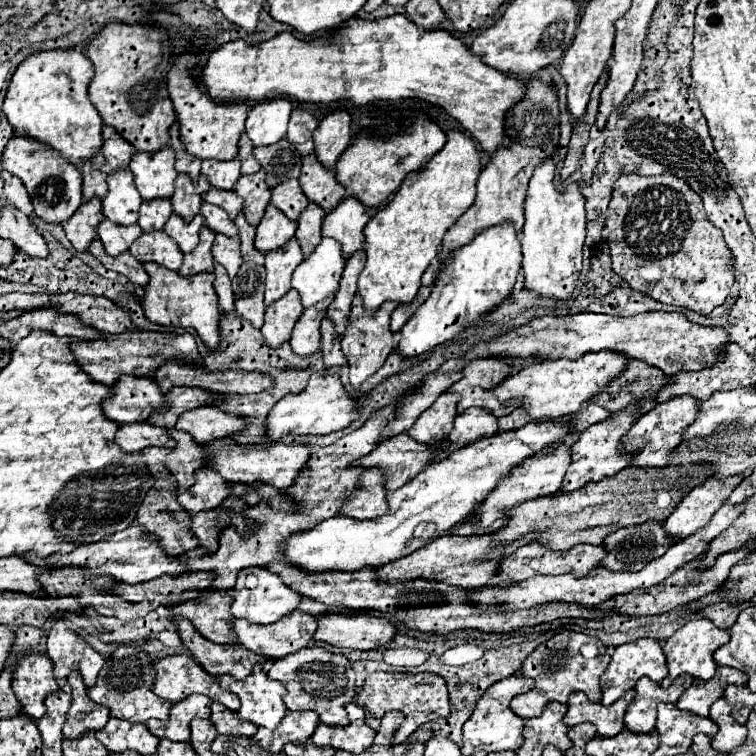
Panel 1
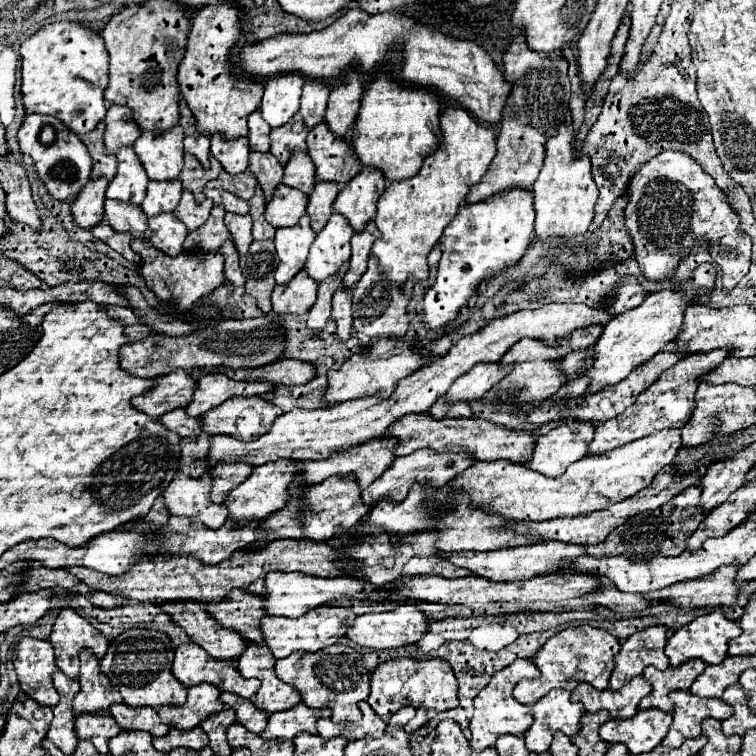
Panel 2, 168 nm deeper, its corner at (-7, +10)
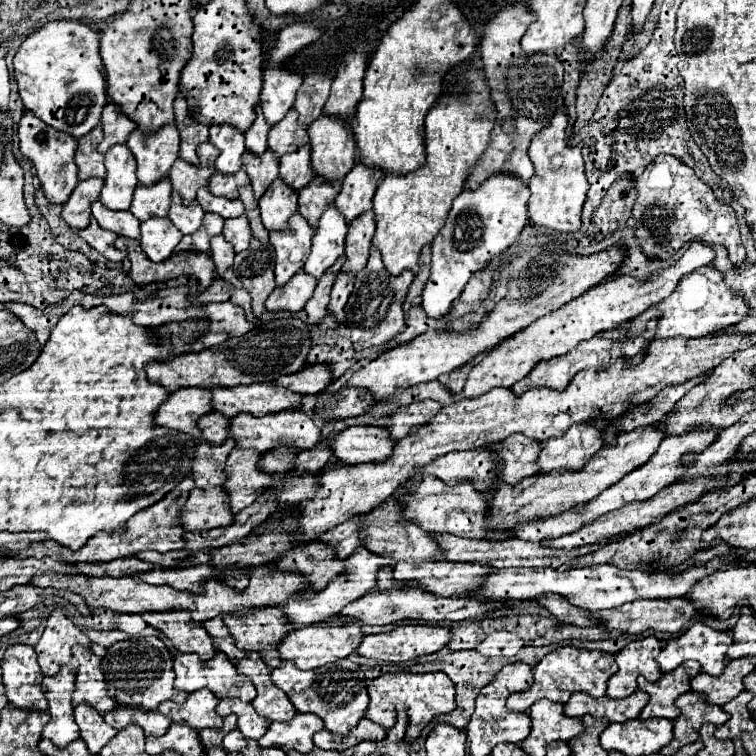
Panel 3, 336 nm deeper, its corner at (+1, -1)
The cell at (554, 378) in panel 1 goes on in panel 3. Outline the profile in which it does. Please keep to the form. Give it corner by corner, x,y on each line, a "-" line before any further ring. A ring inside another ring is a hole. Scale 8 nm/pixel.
712,265
700,267
698,271
692,271
690,275
684,275
678,281
676,291
672,293
672,297
664,299
662,303
658,303
658,307
650,307
648,311
644,311
642,315
638,315
638,319
630,319
628,331
624,335
624,339
634,339
638,337
650,319
656,319
656,335
654,339
670,339
670,337
686,337
686,339
694,339
694,337
704,337
720,327
728,327
732,323
738,323
742,317
748,315
748,307
742,301
742,297
734,295
726,285
724,285
724,277
720,271
716,271

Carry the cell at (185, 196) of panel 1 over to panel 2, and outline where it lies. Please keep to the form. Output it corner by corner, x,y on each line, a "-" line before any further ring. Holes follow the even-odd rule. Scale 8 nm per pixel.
184,154
184,168
180,172
180,182
184,190
190,190
194,194
194,198
198,200
198,204
206,198
202,194
204,186
206,186
206,170
202,168
202,164
198,162
196,156
192,154

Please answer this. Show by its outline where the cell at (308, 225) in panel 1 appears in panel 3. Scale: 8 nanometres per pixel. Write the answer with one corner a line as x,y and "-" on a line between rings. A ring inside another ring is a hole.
314,179
298,193
298,213
310,223
312,229
318,227
318,221
328,205
334,203
334,197
340,193
340,183
326,183
324,179

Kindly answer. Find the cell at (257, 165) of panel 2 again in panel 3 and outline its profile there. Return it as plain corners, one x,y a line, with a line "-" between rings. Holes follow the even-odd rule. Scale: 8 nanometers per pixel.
270,149
264,155
254,155
246,151
242,155
242,163
244,163
248,177
252,179
254,199
258,201
264,195
264,191
270,187
270,183
278,177
278,159
274,157

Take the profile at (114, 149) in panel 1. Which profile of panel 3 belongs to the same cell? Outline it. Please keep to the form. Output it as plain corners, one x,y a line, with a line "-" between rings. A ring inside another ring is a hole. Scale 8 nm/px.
108,103
102,113
102,129
104,129
104,141
98,145
98,151
106,153
114,145
124,145
130,133
136,129
136,125
112,103

